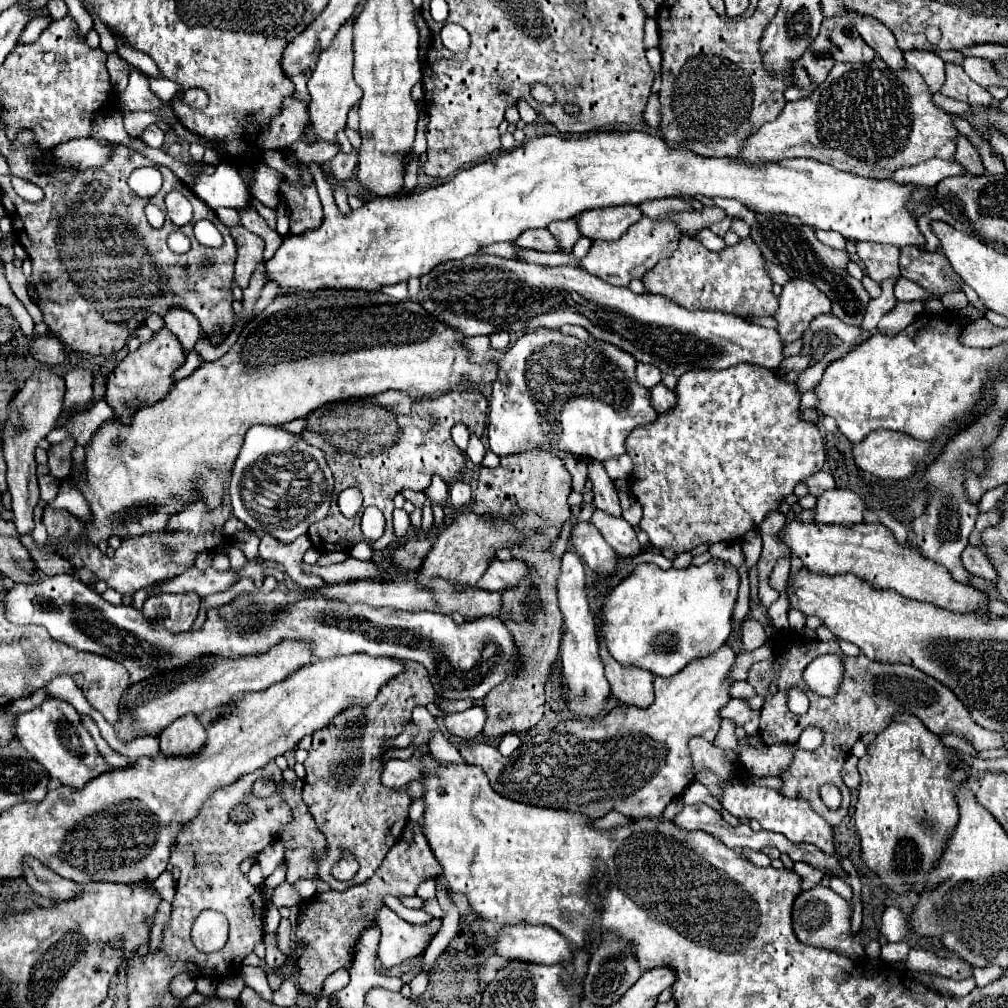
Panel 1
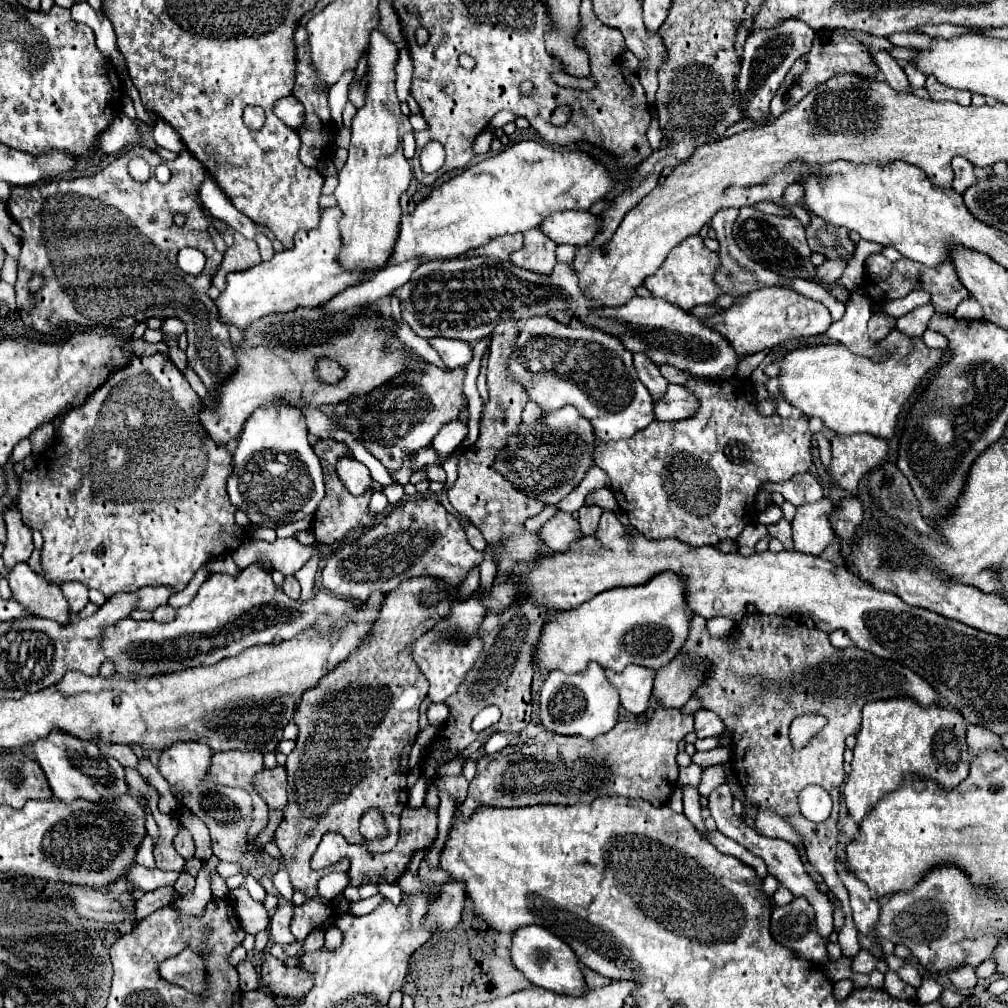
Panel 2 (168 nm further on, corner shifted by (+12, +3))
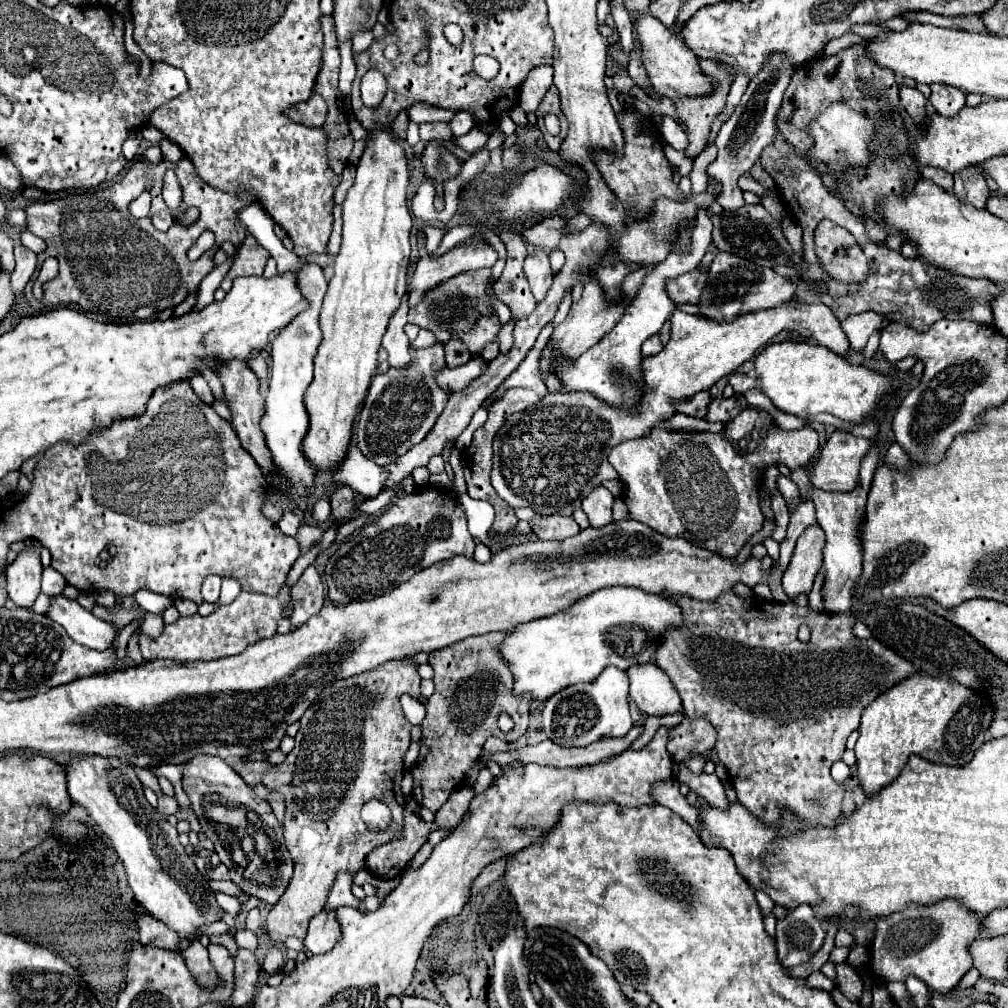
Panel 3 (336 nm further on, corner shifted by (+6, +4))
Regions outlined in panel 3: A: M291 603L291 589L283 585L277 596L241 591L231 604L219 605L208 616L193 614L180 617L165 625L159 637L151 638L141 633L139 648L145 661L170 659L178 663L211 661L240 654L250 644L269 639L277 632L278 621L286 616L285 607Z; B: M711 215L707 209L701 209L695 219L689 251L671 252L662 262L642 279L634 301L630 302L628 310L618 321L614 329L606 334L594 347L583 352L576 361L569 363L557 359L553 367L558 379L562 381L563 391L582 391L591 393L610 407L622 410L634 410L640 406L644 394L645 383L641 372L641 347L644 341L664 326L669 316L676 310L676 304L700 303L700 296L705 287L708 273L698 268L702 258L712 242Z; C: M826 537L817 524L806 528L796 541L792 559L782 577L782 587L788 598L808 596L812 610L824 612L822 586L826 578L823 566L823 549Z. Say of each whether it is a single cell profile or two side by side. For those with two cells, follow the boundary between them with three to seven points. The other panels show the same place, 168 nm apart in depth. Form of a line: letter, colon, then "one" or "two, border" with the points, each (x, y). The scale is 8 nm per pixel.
A: one
B: two, border (697, 268), (682, 273), (666, 283), (665, 289), (667, 294), (676, 303)
C: two, border (822, 566), (813, 577), (808, 595)

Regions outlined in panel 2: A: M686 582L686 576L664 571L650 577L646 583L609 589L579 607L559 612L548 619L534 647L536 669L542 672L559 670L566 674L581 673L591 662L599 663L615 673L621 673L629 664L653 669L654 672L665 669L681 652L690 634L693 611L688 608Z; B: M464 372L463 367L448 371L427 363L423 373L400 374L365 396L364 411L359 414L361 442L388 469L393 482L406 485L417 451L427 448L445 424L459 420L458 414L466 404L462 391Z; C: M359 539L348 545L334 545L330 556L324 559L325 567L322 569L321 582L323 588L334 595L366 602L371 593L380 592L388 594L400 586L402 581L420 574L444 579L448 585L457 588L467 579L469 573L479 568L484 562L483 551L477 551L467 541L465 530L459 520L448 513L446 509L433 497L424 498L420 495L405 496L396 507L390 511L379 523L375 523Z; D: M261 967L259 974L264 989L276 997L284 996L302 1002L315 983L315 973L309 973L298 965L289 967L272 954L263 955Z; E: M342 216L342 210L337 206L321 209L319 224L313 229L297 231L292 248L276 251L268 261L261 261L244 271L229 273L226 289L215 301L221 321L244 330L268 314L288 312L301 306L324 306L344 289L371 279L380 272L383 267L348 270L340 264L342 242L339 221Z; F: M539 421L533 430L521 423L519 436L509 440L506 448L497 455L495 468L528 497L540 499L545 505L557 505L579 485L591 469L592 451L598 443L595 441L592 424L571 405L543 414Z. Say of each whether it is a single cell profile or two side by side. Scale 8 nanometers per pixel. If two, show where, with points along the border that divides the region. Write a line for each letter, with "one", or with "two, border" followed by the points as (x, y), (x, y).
A: one
B: two, border (416, 452), (409, 452), (402, 459), (402, 464), (390, 472)
C: one
D: one
E: one
F: one

